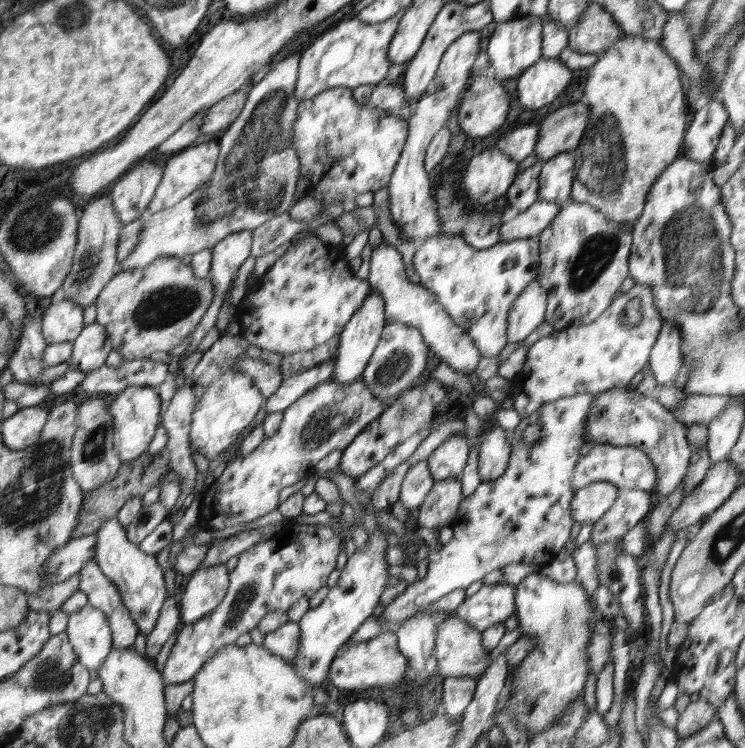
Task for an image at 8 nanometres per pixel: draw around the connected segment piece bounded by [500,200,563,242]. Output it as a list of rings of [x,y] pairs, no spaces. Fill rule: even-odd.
[[[536,201],[510,222],[503,223],[500,227],[502,242],[539,238],[539,234],[559,217],[562,207],[556,201]]]

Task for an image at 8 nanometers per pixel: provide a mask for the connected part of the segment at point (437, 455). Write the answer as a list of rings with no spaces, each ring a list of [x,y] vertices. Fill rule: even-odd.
[[[454,434],[446,442],[442,442],[435,453],[428,459],[429,472],[434,482],[440,478],[450,478],[462,472],[462,468],[467,466],[468,444],[464,434]]]

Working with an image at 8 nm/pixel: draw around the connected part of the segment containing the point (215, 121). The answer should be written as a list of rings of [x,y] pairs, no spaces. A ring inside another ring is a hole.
[[[239,90],[238,93],[231,94],[218,104],[212,105],[207,111],[207,116],[204,117],[200,132],[218,135],[227,129],[240,114],[248,95],[249,93]]]

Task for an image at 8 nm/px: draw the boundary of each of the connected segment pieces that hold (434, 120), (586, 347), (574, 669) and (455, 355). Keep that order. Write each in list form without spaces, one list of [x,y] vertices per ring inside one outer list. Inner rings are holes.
[[[480,31],[464,33],[451,44],[443,54],[435,79],[427,86],[426,92],[417,103],[414,115],[410,118],[406,146],[387,186],[391,219],[406,240],[430,240],[432,237],[442,235],[443,220],[440,219],[440,214],[436,216],[436,202],[432,200],[432,186],[428,186],[428,174],[423,163],[424,155],[432,137],[444,126],[450,112],[458,104],[458,98],[465,92],[464,86],[470,78],[470,68],[474,66],[474,58],[480,52],[478,46],[480,46]]]
[[[635,283],[632,290],[616,296],[598,320],[552,331],[552,334],[540,338],[529,347],[522,370],[512,378],[513,408],[524,419],[560,398],[626,388],[636,373],[650,361],[651,350],[663,325],[664,320],[655,306],[651,286]],[[634,298],[640,298],[642,319],[634,326],[624,325],[620,321],[620,314]]]
[[[541,572],[526,576],[516,585],[515,615],[521,636],[535,636],[538,642],[519,663],[509,701],[518,703],[518,721],[523,723],[523,726],[530,727],[532,731],[544,732],[547,728],[554,726],[563,713],[567,712],[567,709],[578,700],[578,696],[582,696],[591,665],[587,655],[587,646],[595,623],[601,619],[596,611],[595,595],[596,593],[593,595],[586,593],[578,581],[559,583],[555,579],[544,576]]]
[[[384,239],[371,255],[371,269],[368,282],[370,290],[379,292],[387,303],[387,319],[389,323],[406,322],[408,326],[419,327],[423,338],[432,347],[442,361],[456,372],[470,375],[476,370],[481,354],[474,341],[461,326],[454,324],[452,318],[437,300],[437,296],[419,283],[413,283],[406,277],[402,263],[402,255]]]

